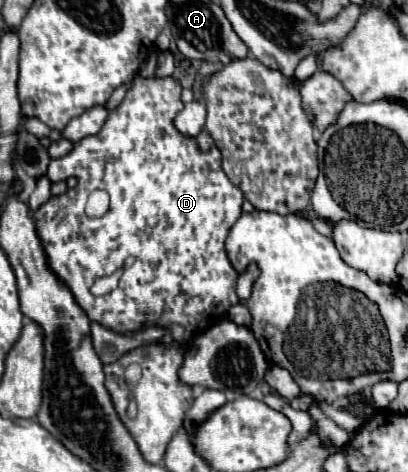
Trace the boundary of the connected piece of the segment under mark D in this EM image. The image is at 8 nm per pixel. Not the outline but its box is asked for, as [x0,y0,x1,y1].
[34,76,244,344]

